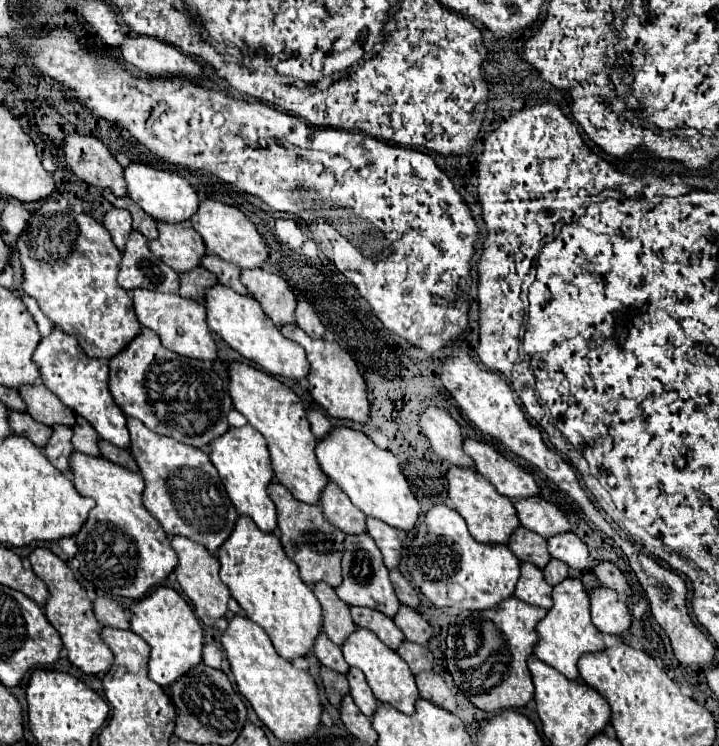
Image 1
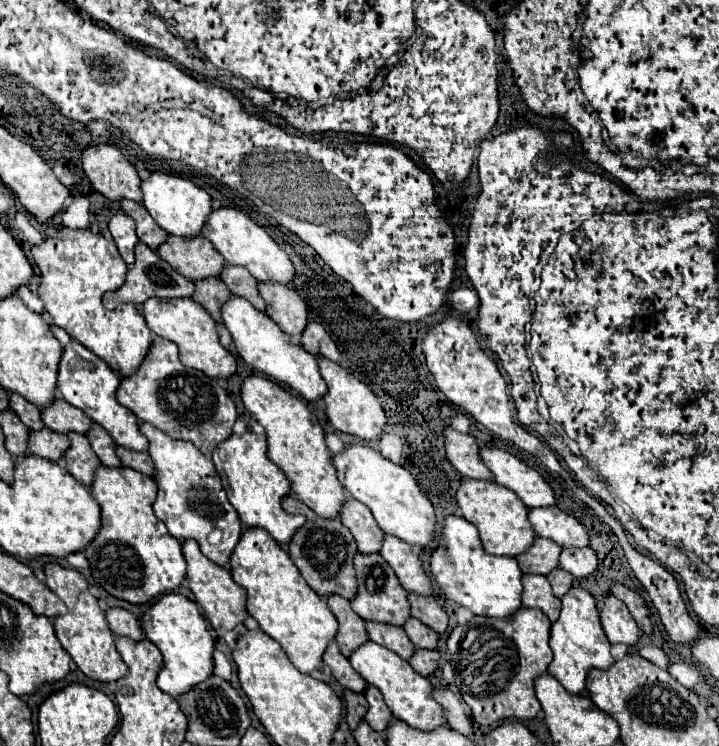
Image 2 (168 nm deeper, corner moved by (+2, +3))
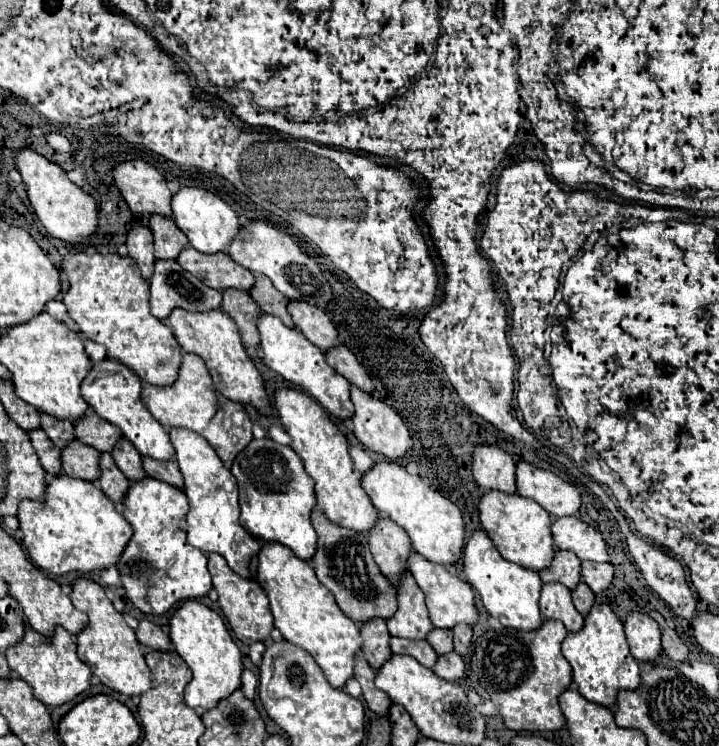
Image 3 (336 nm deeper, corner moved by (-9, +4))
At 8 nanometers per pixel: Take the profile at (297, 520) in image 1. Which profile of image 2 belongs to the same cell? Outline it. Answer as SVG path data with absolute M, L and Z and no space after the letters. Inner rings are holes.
M292 496L284 498L284 510L306 516L306 524L296 532L292 544L288 544L288 554L292 562L298 566L308 586L314 588L314 592L320 596L338 594L346 600L352 600L352 596L356 596L356 572L352 568L352 560L356 556L356 540L350 534L350 530L338 518L336 520L320 518L306 504Z

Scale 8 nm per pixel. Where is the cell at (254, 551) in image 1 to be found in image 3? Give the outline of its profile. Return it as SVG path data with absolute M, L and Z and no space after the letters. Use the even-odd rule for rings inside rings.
M267 541L259 551L257 583L269 597L275 627L281 635L289 643L305 649L333 687L343 687L353 675L353 655L361 649L359 627L337 607L331 591L317 581L313 567L281 543Z

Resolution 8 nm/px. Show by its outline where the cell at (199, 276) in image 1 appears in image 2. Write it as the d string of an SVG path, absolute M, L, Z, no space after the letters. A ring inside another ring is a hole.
M206 278L196 282L196 292L192 300L196 300L200 306L208 310L208 314L216 320L216 324L222 324L220 308L232 298L232 292L220 278Z

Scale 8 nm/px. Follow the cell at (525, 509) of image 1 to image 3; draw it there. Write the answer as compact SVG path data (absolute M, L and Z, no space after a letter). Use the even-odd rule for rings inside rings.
M557 517L553 521L553 541L557 549L573 551L581 561L609 561L603 535L581 517Z

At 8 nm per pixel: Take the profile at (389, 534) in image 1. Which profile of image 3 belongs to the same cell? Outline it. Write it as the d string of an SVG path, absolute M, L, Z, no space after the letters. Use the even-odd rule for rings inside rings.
M417 551L409 553L407 559L407 567L413 573L417 585L421 587L421 591L425 593L425 603L429 609L429 617L431 623L435 627L441 629L451 629L455 623L467 623L473 625L477 621L477 609L475 609L475 593L471 589L471 585L463 579L459 579L457 575L449 573L443 565L427 561L423 555L419 555Z

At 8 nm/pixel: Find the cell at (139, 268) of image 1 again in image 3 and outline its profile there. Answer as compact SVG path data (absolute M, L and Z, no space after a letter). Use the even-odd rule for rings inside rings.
M165 259L155 261L155 273L149 279L149 285L151 285L151 299L149 299L151 315L157 319L165 319L175 307L183 307L187 311L209 311L219 309L221 305L221 291L207 287L203 281L183 271L177 261L165 261Z

